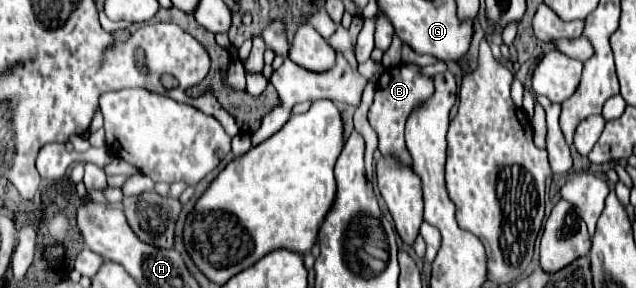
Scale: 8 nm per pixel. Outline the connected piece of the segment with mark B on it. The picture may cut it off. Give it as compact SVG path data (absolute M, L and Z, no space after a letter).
M403 63L401 69L395 67L393 71L385 71L379 77L379 87L377 87L377 93L375 93L375 101L369 109L369 123L379 135L381 155L393 157L397 163L411 167L411 155L409 155L409 151L405 147L405 139L403 139L405 121L417 107L421 107L427 99L431 99L433 89L435 89L433 77L421 73L421 67L415 65L415 63Z

